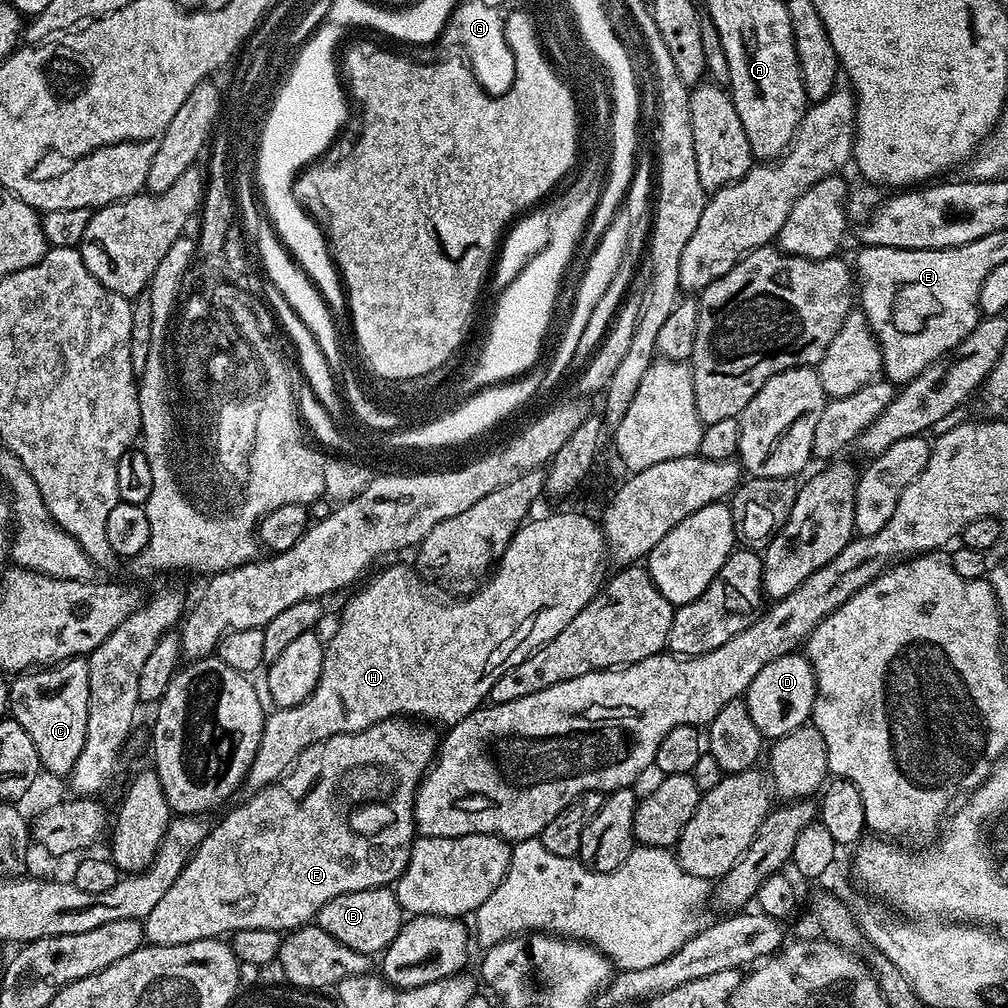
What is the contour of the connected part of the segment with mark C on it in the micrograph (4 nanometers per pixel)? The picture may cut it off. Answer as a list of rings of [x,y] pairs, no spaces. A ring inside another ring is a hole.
[[[69,658],[39,670],[19,673],[13,680],[8,690],[7,706],[11,719],[16,720],[26,734],[30,734],[34,750],[38,750],[41,769],[60,778],[67,777],[74,762],[78,762],[78,754],[82,754],[82,746],[86,746],[87,659]]]

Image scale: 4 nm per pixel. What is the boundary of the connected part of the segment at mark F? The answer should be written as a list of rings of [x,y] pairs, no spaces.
[[[393,718],[378,722],[366,730],[358,730],[350,734],[334,734],[302,750],[295,764],[279,780],[275,780],[273,784],[267,784],[265,788],[255,789],[249,800],[242,801],[237,808],[229,807],[224,820],[218,821],[217,824],[213,823],[209,827],[206,838],[192,853],[192,857],[184,865],[182,874],[178,874],[174,886],[166,890],[162,902],[158,902],[158,906],[154,906],[154,910],[150,910],[150,914],[144,917],[142,923],[145,941],[158,946],[178,946],[182,942],[224,938],[238,930],[270,930],[284,934],[291,929],[303,928],[305,924],[315,921],[318,910],[322,910],[322,906],[330,902],[330,898],[338,898],[338,894],[395,885],[396,879],[403,874],[410,862],[412,841],[418,835],[416,790],[438,751],[438,736],[435,736],[428,728],[431,727],[421,726],[408,718]]]

